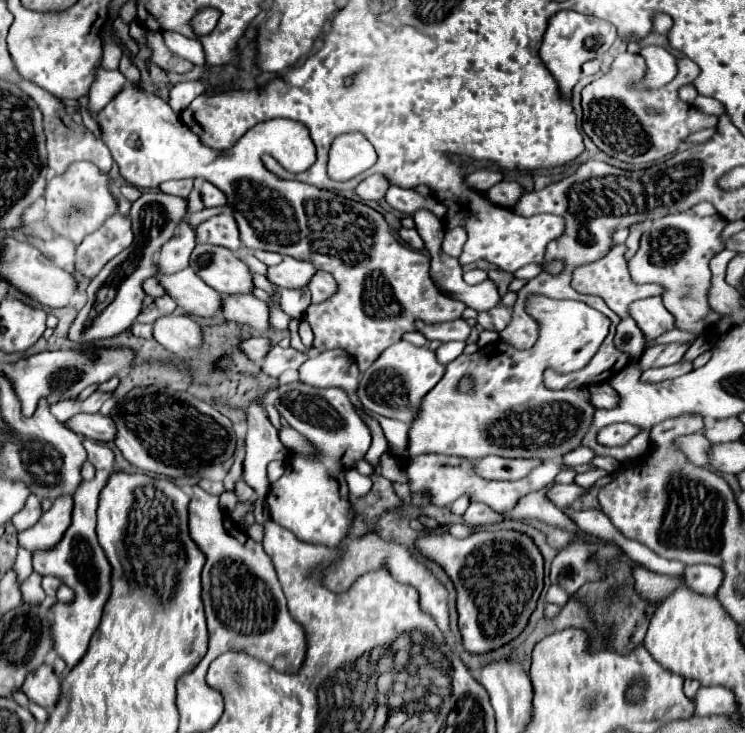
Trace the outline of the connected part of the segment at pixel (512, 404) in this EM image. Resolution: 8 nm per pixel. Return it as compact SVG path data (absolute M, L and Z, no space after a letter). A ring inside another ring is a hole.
M493 342L471 356L461 354L445 366L443 380L423 398L423 408L419 408L419 416L409 426L407 452L411 456L427 452L455 454L469 460L489 454L549 460L571 452L587 434L595 406L589 402L587 388L545 388L543 370L529 350L515 350L505 342ZM463 374L469 374L475 382L469 394L457 390ZM527 410L531 412L527 414Z

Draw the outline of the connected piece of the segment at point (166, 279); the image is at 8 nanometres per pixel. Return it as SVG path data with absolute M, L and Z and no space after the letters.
M157 266L155 272L157 282L165 288L165 294L169 294L179 308L183 308L191 316L201 316L201 318L211 318L215 310L221 308L221 296L195 272L191 272L191 266L175 272L175 274L163 274Z

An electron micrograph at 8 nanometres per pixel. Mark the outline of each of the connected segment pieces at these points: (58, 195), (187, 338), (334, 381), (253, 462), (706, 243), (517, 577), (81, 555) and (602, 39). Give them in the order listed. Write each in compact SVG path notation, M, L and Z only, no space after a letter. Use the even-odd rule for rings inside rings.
M75 162L65 174L49 180L45 188L45 202L47 224L53 228L55 234L71 238L75 246L81 244L87 234L97 230L105 222L105 218L115 214L117 210L117 202L109 190L109 176L101 174L89 162Z
M173 312L155 320L153 340L157 340L169 352L187 352L201 344L201 330L191 316Z
M327 350L321 354L309 356L309 360L299 368L301 380L317 388L343 388L351 403L366 411L357 397L357 364L343 350Z
M251 404L247 408L247 438L245 438L245 460L243 460L243 482L255 488L257 498L267 496L269 480L267 480L267 464L273 460L281 460L289 452L279 440L277 430L267 420L265 408L261 404Z
M669 214L665 218L653 220L651 230L647 230L645 234L649 234L649 244L641 246L641 250L637 250L637 254L631 258L629 262L629 272L631 278L639 284L658 283L663 286L663 304L667 306L667 310L673 314L675 318L675 328L685 330L685 332L693 332L699 334L705 331L705 316L711 312L709 302L707 302L707 292L709 292L709 284L711 284L711 272L709 272L709 260L719 254L725 246L721 242L721 232L725 228L727 220L719 214L709 216L709 218L701 218L695 214ZM685 302L697 302L697 310L691 310L691 306L687 306Z
M441 526L441 532L439 532L439 534L429 534L429 536L419 538L419 540L417 540L417 548L419 548L425 556L429 556L431 560L439 562L439 564L445 568L445 572L451 576L453 584L455 584L455 590L457 590L457 612L459 612L459 630L461 630L461 636L463 636L463 646L465 646L465 650L467 650L469 654L487 654L487 652L493 652L493 650L497 650L497 648L509 644L513 638L517 638L517 636L525 630L525 626L527 626L527 622L529 622L529 616L531 616L531 612L535 610L535 604L537 604L539 594L541 594L541 590L543 590L543 556L539 554L537 546L533 544L533 540L531 540L529 536L519 534L519 532L513 532L513 530L495 530L495 528L493 528L493 530L483 530L483 532L477 532L477 534L471 534L471 536L467 536L467 538L453 538L447 530L449 530L449 526Z
M83 438L83 446L87 450L87 460L95 466L95 478L83 480L79 488L73 494L75 506L71 516L71 526L63 534L63 540L55 544L55 548L47 548L41 552L33 552L33 568L43 574L61 576L63 582L75 590L75 602L73 604L61 604L57 602L53 606L53 632L55 632L55 652L67 662L67 668L71 670L87 652L89 640L93 632L97 630L103 614L103 604L107 602L107 596L111 594L111 566L107 564L107 556L103 548L97 542L95 534L95 510L97 510L97 498L101 488L107 482L107 474L115 468L115 456L113 452L91 438Z
M561 10L549 20L549 26L547 26L547 32L543 36L539 56L541 56L543 64L547 66L547 70L553 74L553 78L557 80L561 98L565 98L565 100L571 98L573 86L577 84L577 80L581 76L581 66L585 62L605 54L611 48L611 44L615 42L615 38L617 38L615 26L607 24L605 20L585 16L585 14L579 14L579 12Z

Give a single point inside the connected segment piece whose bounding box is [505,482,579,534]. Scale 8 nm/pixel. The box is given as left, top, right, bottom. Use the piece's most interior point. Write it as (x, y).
(537, 505)

